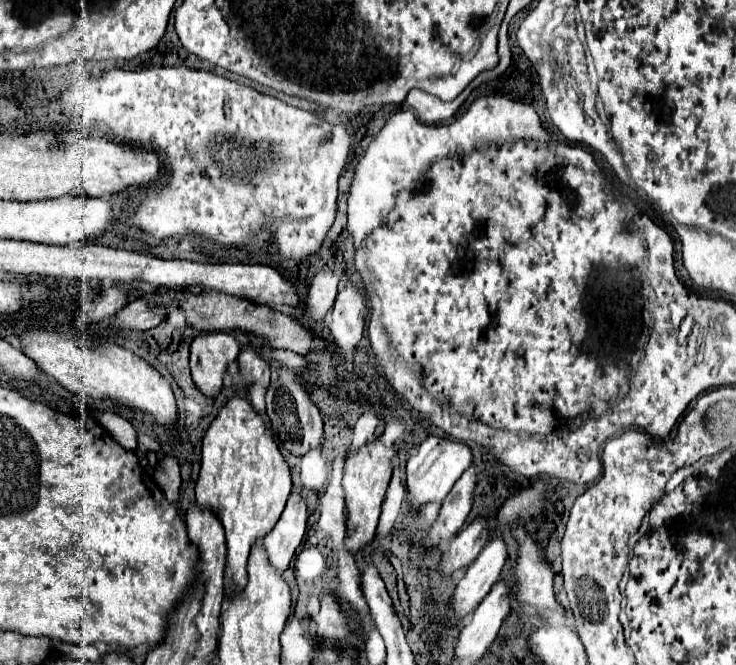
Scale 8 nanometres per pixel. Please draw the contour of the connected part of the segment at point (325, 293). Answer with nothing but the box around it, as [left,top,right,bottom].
[305,269,339,321]

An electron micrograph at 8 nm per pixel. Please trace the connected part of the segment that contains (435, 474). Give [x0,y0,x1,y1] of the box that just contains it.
[407,435,473,507]

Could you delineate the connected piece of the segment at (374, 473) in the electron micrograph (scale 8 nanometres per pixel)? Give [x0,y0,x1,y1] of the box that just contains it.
[343,437,397,553]

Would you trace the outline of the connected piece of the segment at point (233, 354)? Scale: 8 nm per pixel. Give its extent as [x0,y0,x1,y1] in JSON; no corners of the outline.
[191,333,239,397]

